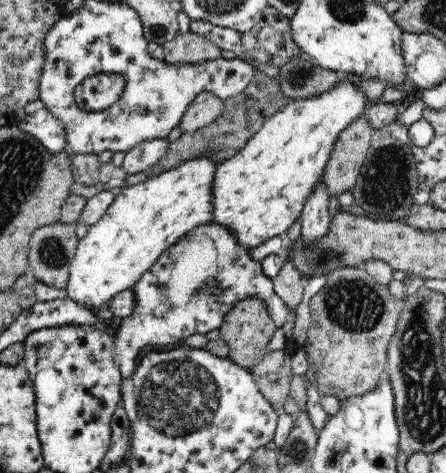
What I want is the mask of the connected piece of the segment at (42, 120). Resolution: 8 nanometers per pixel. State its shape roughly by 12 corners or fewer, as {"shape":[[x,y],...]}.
{"shape":[[42,101],[16,124],[51,154],[68,149],[66,128]]}

